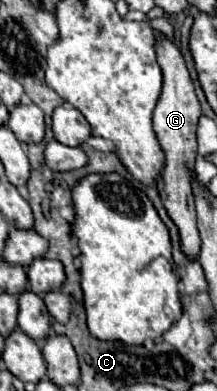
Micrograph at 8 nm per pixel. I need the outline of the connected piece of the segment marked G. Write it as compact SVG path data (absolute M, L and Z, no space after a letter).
M153 31L155 33L155 53L157 53L157 63L163 71L163 91L161 97L157 101L155 113L153 113L153 129L157 135L157 141L165 153L165 165L163 165L163 205L167 209L167 213L171 215L171 219L175 221L175 225L179 227L181 233L181 247L187 253L189 259L195 259L199 253L199 231L197 231L197 213L195 213L195 199L193 199L193 191L191 191L191 169L195 163L195 155L197 155L197 139L195 139L195 131L197 131L197 123L201 117L201 107L197 101L197 95L193 91L193 83L191 77L187 73L185 61L181 51L177 49L177 45L173 41L167 39L165 33L161 31Z

